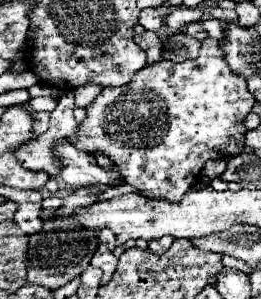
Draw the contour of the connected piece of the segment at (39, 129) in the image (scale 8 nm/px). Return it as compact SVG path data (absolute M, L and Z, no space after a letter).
M22 104L22 108L28 108L32 112L32 116L36 116L36 136L38 138L42 132L48 130L48 120L50 120L50 112L34 112L28 104Z

